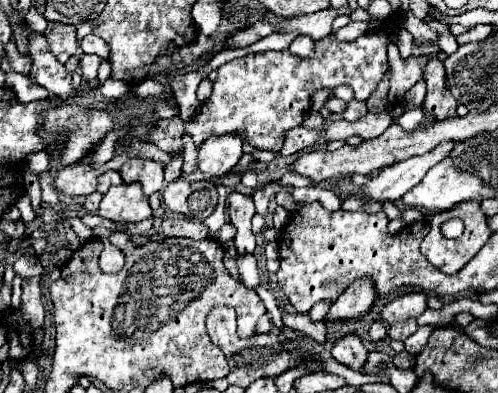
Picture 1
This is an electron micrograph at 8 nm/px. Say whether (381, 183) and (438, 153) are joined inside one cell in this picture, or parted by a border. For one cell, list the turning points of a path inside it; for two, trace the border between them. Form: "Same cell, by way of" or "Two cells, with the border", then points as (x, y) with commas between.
Same cell, by way of (391, 177)

